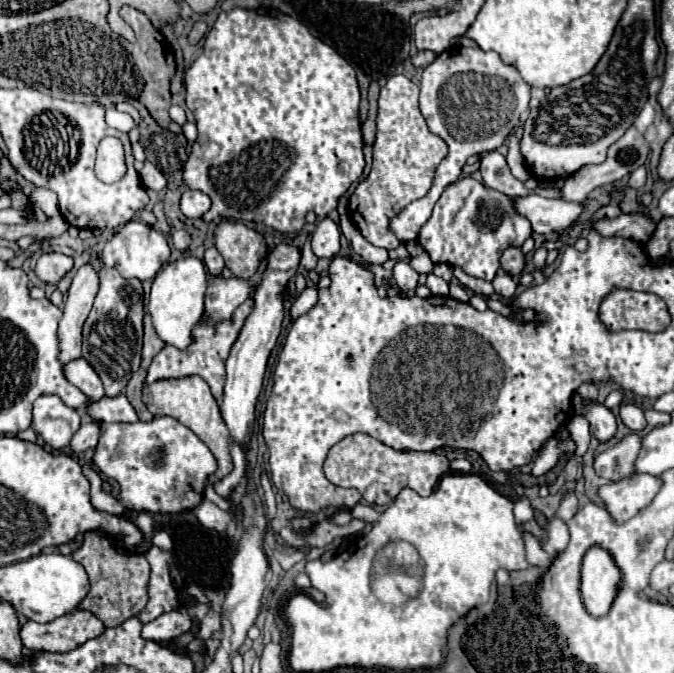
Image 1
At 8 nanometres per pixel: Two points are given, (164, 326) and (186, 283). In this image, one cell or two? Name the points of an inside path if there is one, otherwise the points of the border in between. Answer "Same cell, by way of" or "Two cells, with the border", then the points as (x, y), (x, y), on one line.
Same cell, by way of (173, 304)

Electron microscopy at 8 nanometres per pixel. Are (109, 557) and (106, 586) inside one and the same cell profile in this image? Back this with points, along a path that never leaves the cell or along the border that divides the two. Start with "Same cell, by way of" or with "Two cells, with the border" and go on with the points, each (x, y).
Same cell, by way of (109, 572)

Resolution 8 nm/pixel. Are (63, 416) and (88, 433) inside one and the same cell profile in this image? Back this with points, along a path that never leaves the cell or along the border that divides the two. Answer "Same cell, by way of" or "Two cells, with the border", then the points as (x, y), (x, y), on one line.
Two cells, with the border (67, 450), (69, 442), (73, 437), (73, 434), (75, 434), (75, 432), (77, 432), (77, 430), (81, 427), (82, 421), (84, 419)

